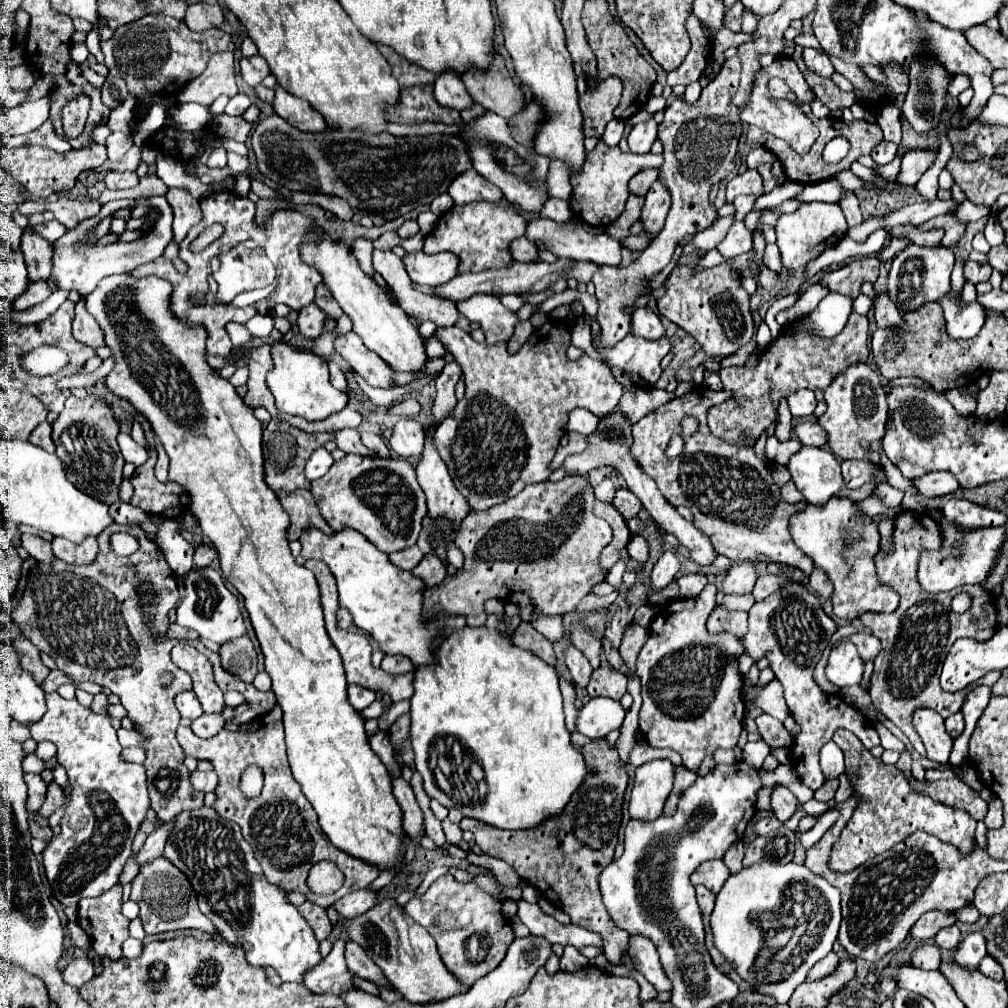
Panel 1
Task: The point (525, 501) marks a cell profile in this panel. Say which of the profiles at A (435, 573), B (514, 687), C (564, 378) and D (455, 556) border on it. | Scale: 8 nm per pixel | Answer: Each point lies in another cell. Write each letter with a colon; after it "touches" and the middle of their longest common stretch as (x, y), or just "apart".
A: touches (438, 583)
B: touches (475, 626)
C: touches (510, 498)
D: touches (462, 554)

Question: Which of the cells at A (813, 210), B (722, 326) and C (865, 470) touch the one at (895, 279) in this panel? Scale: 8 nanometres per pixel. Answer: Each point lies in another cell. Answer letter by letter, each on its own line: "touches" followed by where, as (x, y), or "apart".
A: apart
B: apart
C: apart

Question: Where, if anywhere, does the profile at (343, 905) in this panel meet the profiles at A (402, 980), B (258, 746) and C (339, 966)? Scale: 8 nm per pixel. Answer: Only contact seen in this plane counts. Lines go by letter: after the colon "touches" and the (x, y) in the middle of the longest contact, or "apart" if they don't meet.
A: touches (362, 913)
B: touches (348, 893)
C: apart

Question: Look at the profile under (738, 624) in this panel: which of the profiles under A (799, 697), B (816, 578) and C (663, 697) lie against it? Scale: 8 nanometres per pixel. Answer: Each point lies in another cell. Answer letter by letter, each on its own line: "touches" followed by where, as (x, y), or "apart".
A: touches (747, 624)
B: apart
C: touches (718, 632)

